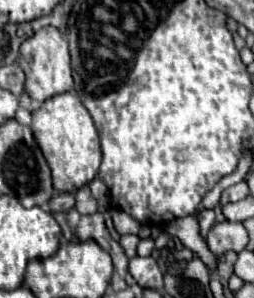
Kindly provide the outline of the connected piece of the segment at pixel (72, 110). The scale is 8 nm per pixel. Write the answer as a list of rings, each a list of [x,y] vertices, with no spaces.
[[[65,92],[45,100],[41,108],[33,112],[31,130],[37,144],[41,146],[41,152],[45,154],[45,160],[49,162],[49,168],[53,172],[53,186],[59,192],[73,194],[97,176],[101,166],[101,142],[93,118],[85,110],[77,94]]]

